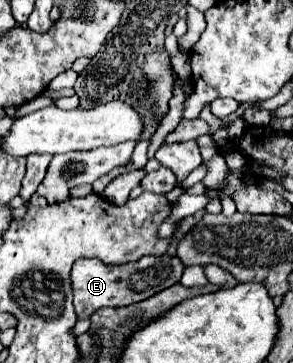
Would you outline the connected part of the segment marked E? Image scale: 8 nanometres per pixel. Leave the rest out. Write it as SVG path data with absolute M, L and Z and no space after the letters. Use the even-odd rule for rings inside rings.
M141 257L139 261L127 265L107 265L99 259L77 259L71 269L73 287L73 307L77 319L89 319L101 307L125 307L143 301L175 283L179 283L183 273L183 263L179 257Z

